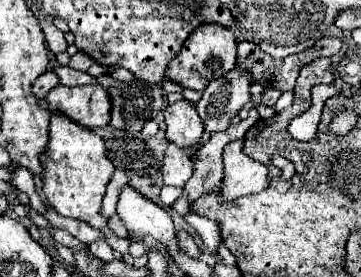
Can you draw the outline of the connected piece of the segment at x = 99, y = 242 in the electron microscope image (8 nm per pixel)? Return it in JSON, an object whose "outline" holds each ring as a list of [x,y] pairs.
{"outline":[[[96,239],[94,243],[88,245],[88,249],[90,249],[90,253],[94,253],[94,255],[96,255],[98,259],[102,259],[102,261],[114,259],[114,257],[112,257],[112,249],[110,249],[110,245],[108,245],[104,239]]]}

